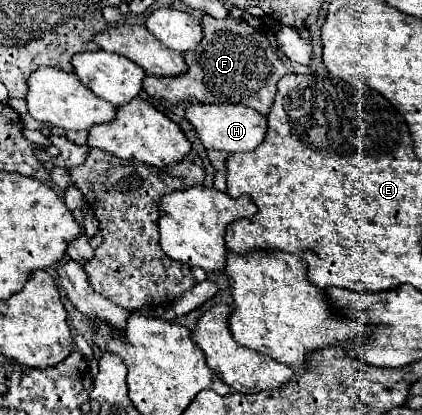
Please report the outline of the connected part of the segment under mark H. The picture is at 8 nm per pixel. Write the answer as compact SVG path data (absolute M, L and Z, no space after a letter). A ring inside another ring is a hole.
M190 104L186 110L186 120L196 128L204 148L224 150L224 152L250 152L260 140L264 140L268 122L260 112L244 104Z

